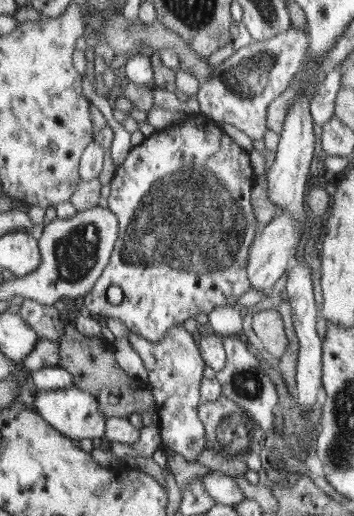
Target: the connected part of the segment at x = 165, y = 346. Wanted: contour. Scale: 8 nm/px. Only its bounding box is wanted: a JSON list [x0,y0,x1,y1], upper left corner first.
[127,326,206,462]

